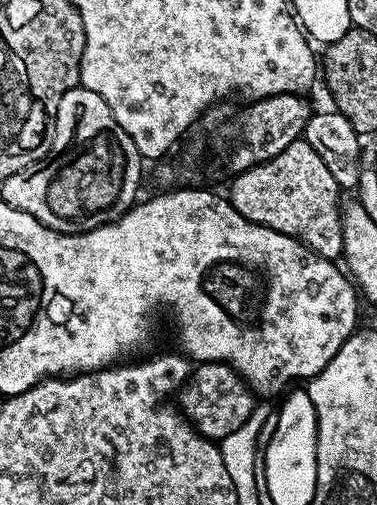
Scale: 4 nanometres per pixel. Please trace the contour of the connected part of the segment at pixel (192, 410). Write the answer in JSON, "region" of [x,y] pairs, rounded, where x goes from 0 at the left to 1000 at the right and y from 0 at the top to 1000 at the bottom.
{"region":[[[536,717],[472,774],[472,810],[541,867],[586,871],[663,832],[674,774],[599,717]]]}

